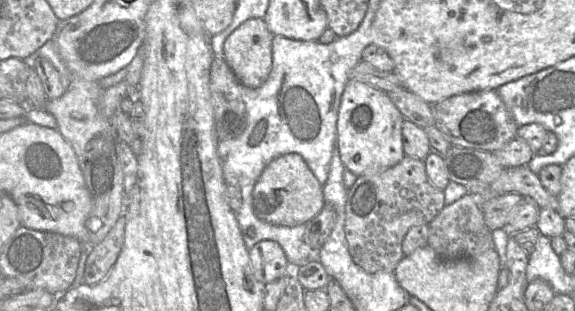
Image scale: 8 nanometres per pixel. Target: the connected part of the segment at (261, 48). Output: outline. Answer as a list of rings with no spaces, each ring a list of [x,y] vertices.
[[[251,18],[224,42],[224,57],[242,85],[258,88],[272,69],[272,39],[264,19]]]

